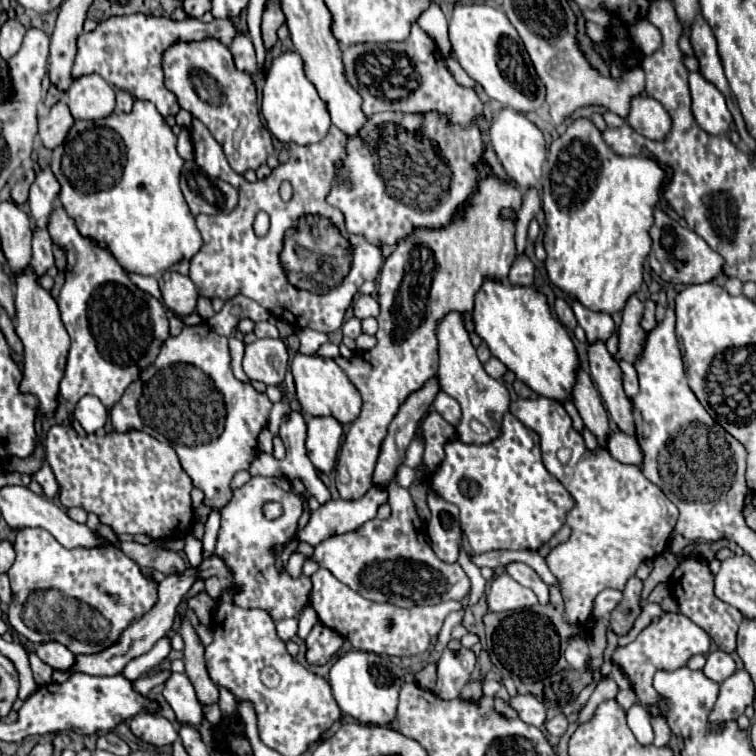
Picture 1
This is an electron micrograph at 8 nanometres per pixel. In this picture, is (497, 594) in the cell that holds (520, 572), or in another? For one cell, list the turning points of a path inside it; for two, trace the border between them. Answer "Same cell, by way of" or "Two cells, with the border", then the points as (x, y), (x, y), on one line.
Two cells, with the border (506, 572), (519, 584), (531, 588), (537, 595), (538, 603)

